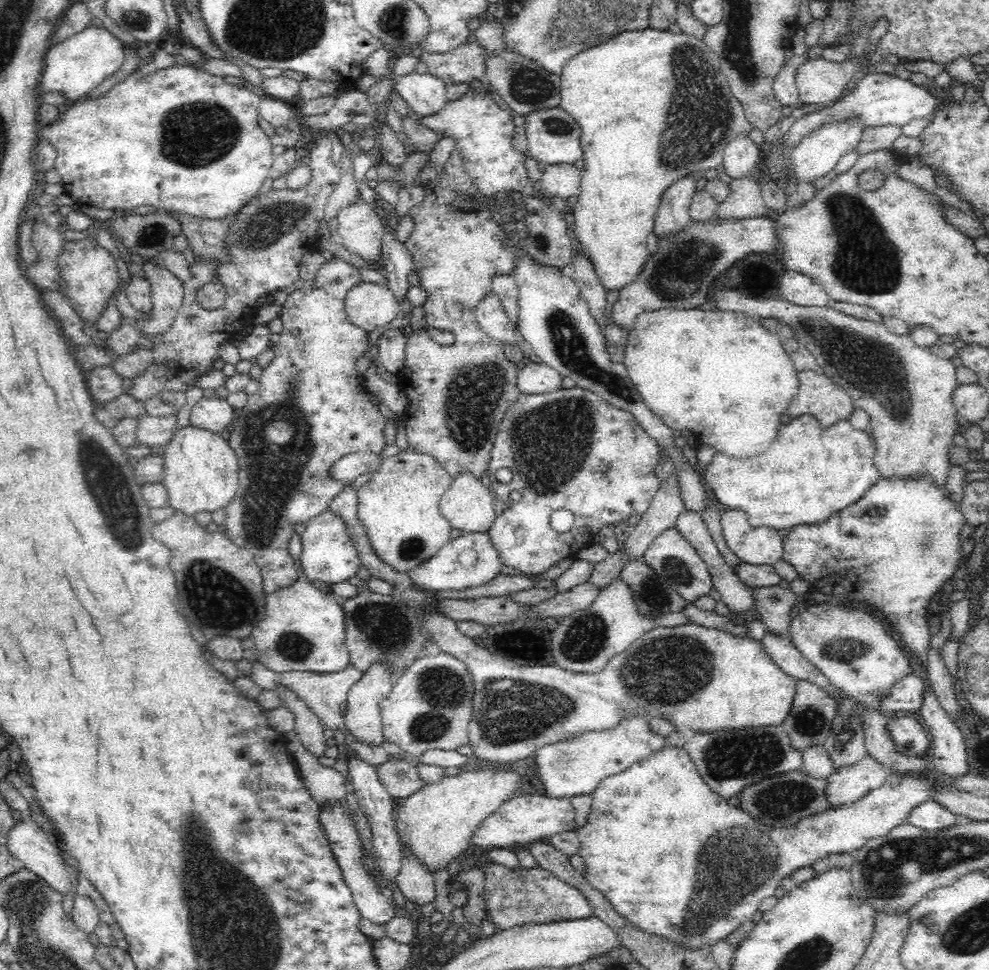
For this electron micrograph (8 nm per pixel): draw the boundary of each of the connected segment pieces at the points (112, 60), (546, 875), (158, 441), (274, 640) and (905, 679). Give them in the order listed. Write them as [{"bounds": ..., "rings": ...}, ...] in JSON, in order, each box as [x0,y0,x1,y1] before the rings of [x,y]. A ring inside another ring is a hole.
[{"bounds":[39,25,126,105],"rings":[[[92,25],[78,34],[69,36],[64,42],[50,45],[44,56],[44,69],[39,80],[39,92],[62,93],[65,99],[64,105],[86,98],[91,90],[118,72],[124,62],[125,47],[126,44],[104,27],[94,28]]]},{"bounds":[483,862,592,932],"rings":[[[494,862],[483,867],[483,871],[484,910],[496,932],[528,923],[553,923],[592,916],[592,906],[573,884],[565,883],[540,866],[512,869]]]},{"bounds":[137,414,177,447],"rings":[[[143,414],[138,421],[137,440],[142,445],[164,447],[175,433],[177,417],[175,414],[152,417]]]},{"bounds":[251,577,349,675],"rings":[[[305,577],[290,587],[276,590],[266,599],[264,619],[251,631],[259,652],[259,661],[274,672],[306,671],[325,675],[344,670],[348,666],[349,652],[345,645],[345,612],[338,599],[321,592]]]},{"bounds":[878,673,924,716],"rings":[[[912,673],[906,674],[894,682],[888,695],[879,699],[878,708],[884,716],[897,711],[911,713],[922,707],[924,694],[922,678]]]}]

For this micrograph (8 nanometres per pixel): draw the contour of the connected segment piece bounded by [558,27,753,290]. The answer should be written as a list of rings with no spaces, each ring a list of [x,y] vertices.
[[[650,27],[622,32],[612,40],[608,40],[608,42],[594,46],[590,50],[586,49],[586,52],[578,53],[578,56],[574,56],[574,58],[568,58],[562,64],[560,76],[561,100],[558,108],[564,110],[575,123],[578,123],[578,129],[581,131],[579,143],[584,168],[581,171],[580,194],[572,202],[572,214],[575,219],[573,229],[577,234],[576,240],[584,246],[591,264],[594,265],[599,282],[607,290],[620,290],[624,288],[624,285],[636,280],[636,277],[646,264],[647,254],[649,253],[649,234],[652,233],[659,202],[664,191],[678,178],[687,177],[696,174],[696,172],[703,173],[709,168],[716,168],[716,166],[722,164],[726,146],[734,138],[738,138],[742,134],[748,134],[753,128],[745,118],[744,108],[741,103],[734,98],[730,91],[728,80],[725,75],[722,75],[718,59],[710,50],[710,47],[702,39],[683,32],[674,34],[666,30]]]

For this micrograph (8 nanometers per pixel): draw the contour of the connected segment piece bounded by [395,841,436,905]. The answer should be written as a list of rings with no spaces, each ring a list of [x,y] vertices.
[[[399,841],[400,870],[396,882],[410,905],[428,904],[435,899],[434,878],[431,877],[425,864],[421,864],[409,845]]]

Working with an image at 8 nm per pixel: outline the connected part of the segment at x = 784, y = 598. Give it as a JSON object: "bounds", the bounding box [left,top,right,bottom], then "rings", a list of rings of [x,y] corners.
{"bounds":[754,585,798,640],"rings":[[[777,585],[755,588],[754,597],[758,604],[755,604],[756,612],[760,621],[771,634],[782,635],[783,638],[791,640],[790,626],[792,613],[790,610],[798,601],[795,595],[789,590],[782,590]]]}

